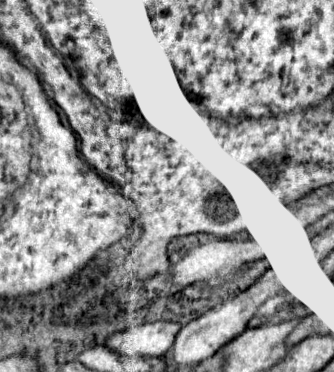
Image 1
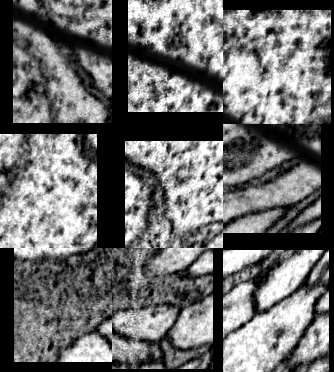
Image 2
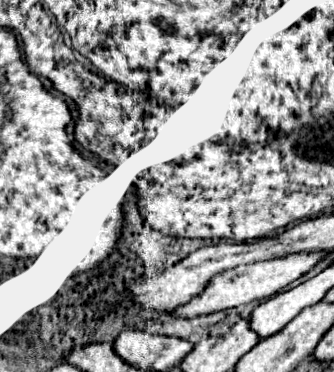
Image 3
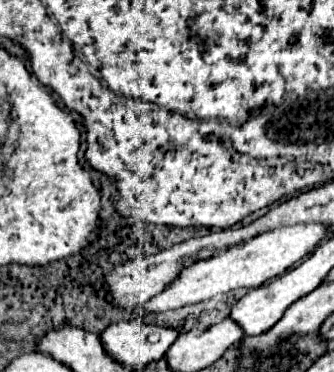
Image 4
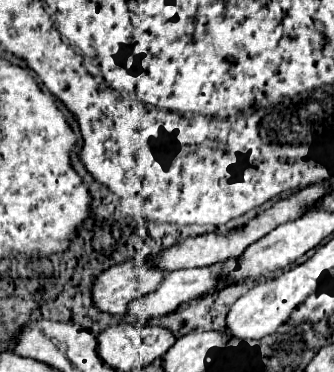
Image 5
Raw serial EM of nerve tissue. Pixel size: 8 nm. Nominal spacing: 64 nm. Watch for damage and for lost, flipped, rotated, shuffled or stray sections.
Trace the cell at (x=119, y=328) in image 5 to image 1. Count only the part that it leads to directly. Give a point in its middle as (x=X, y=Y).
(x=155, y=339)

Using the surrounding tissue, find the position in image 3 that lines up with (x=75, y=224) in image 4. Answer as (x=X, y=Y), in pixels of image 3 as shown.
(x=63, y=210)

